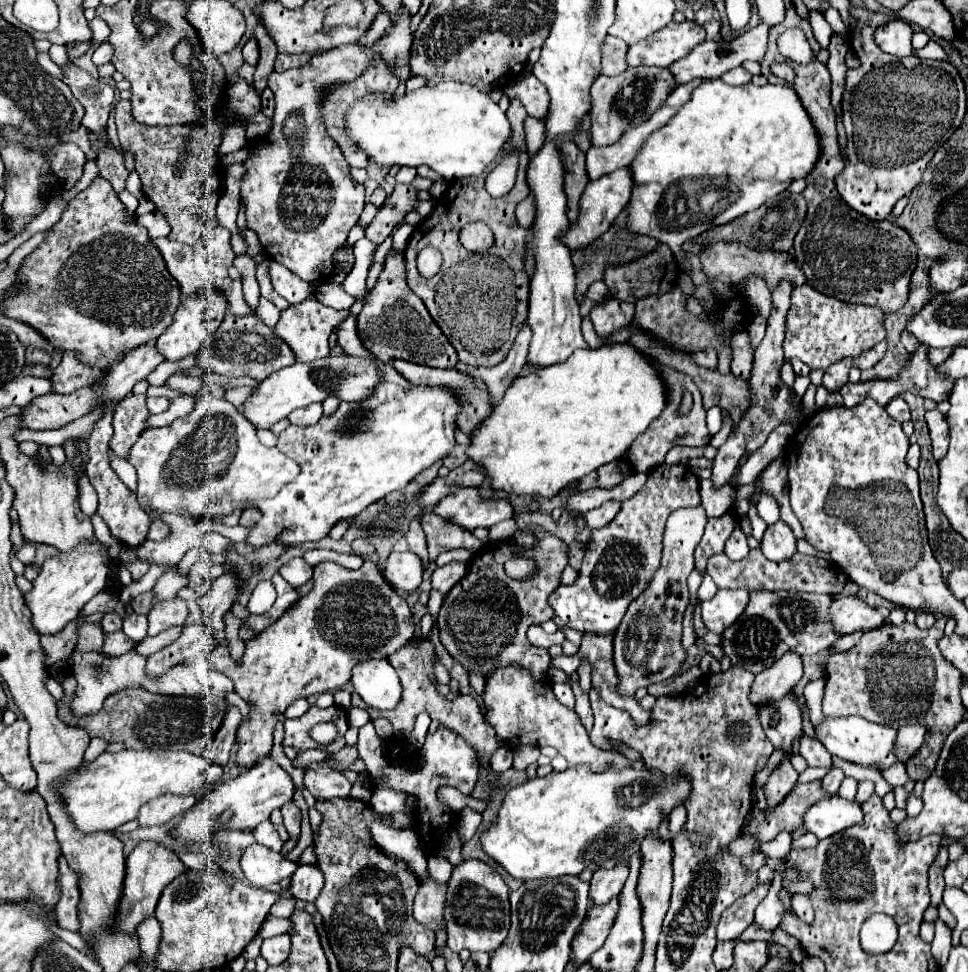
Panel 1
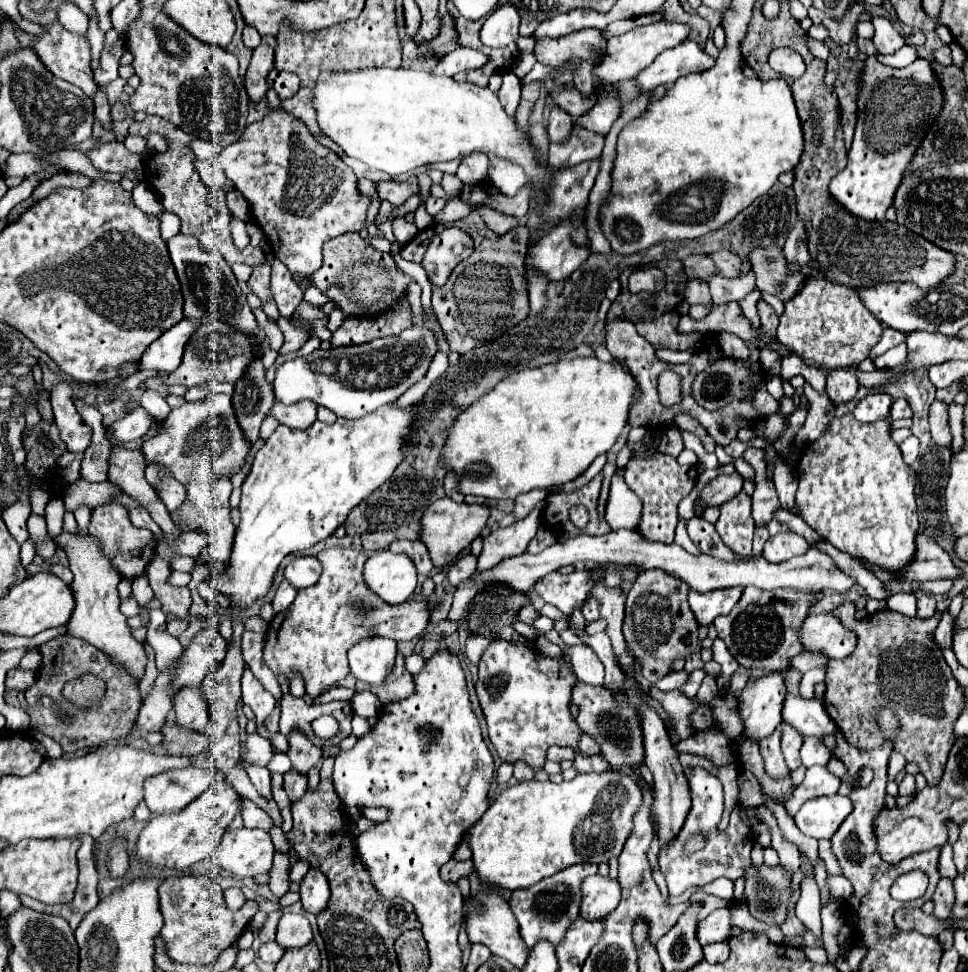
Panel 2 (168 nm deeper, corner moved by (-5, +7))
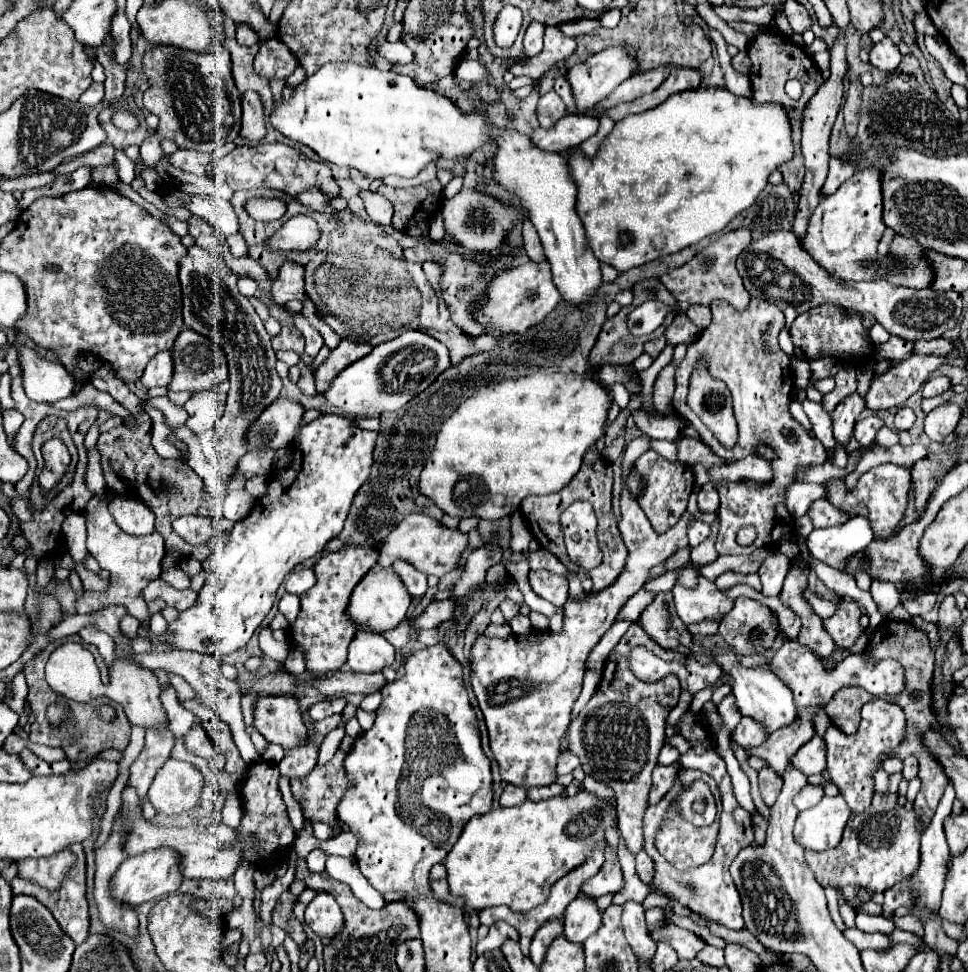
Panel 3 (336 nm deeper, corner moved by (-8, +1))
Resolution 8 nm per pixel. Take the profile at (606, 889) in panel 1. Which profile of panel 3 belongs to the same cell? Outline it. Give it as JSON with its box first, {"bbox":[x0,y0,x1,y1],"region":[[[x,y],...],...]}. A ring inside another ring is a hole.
{"bbox":[564,893,602,943],"region":[[[578,893],[578,897],[566,907],[564,935],[574,943],[584,943],[602,925],[602,911],[594,897]]]}

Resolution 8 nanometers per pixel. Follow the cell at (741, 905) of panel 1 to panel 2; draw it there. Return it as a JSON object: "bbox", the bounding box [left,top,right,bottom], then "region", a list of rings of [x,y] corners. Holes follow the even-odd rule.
{"bbox":[697,909,731,945],"region":[[[715,909],[705,919],[697,921],[697,941],[701,945],[727,941],[731,931],[731,911],[729,909]]]}

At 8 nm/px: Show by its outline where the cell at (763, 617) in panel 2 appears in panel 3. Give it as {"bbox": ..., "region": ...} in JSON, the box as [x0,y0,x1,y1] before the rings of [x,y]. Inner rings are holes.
{"bbox":[718,597,780,655],"region":[[[738,597],[734,609],[722,619],[718,635],[738,655],[764,655],[772,651],[776,635],[780,635],[780,623],[770,607],[750,597]]]}

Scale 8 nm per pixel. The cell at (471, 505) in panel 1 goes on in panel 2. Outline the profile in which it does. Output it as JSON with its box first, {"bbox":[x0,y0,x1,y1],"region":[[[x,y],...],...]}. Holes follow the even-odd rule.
{"bbox":[419,497,489,567],"region":[[[443,497],[427,507],[427,513],[421,515],[421,527],[419,527],[419,541],[429,551],[429,557],[435,567],[447,567],[451,565],[459,553],[471,545],[475,537],[481,535],[483,525],[487,523],[489,507],[485,505],[467,505],[467,503],[455,503],[449,497]]]}

